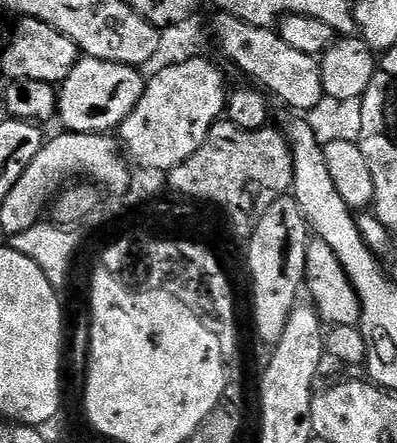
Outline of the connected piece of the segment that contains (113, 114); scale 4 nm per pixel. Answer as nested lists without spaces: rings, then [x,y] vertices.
[[[83,56],[58,89],[58,122],[64,124],[66,131],[77,134],[107,134],[118,129],[137,102],[141,102],[145,87],[145,76],[141,73],[139,68],[130,68],[127,64]]]

